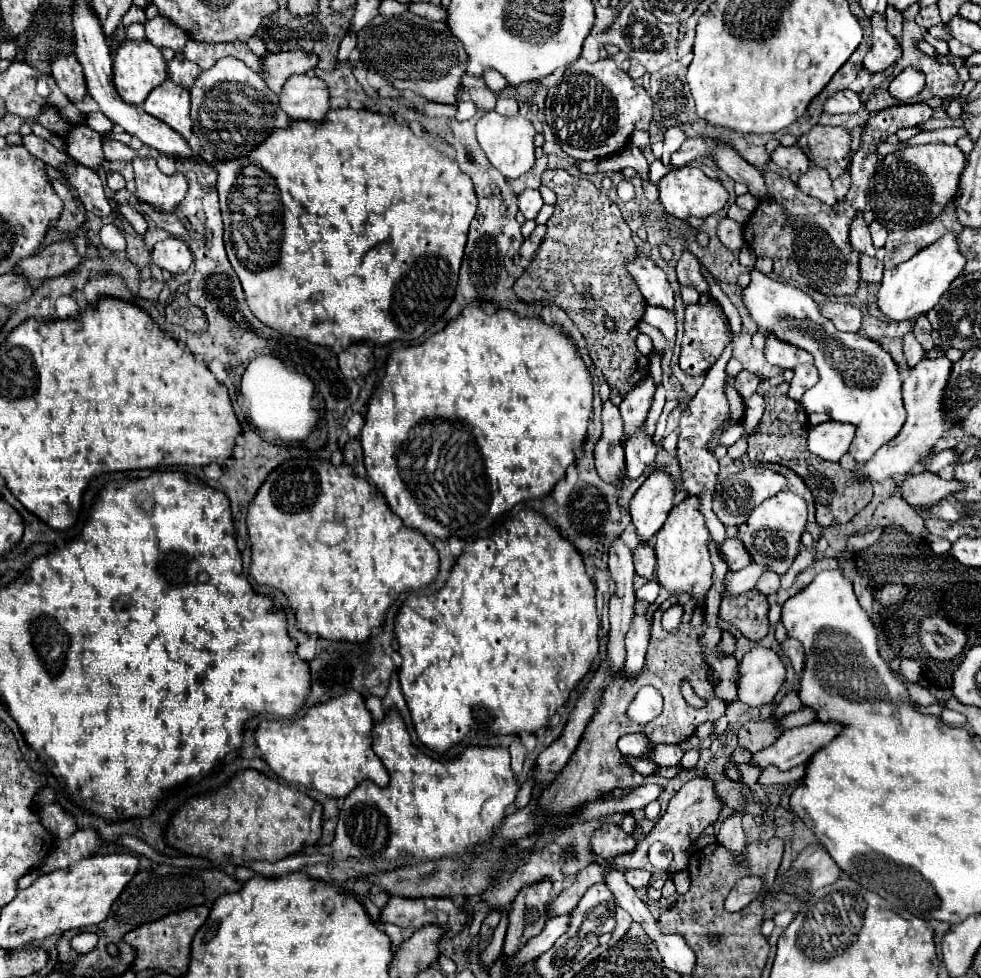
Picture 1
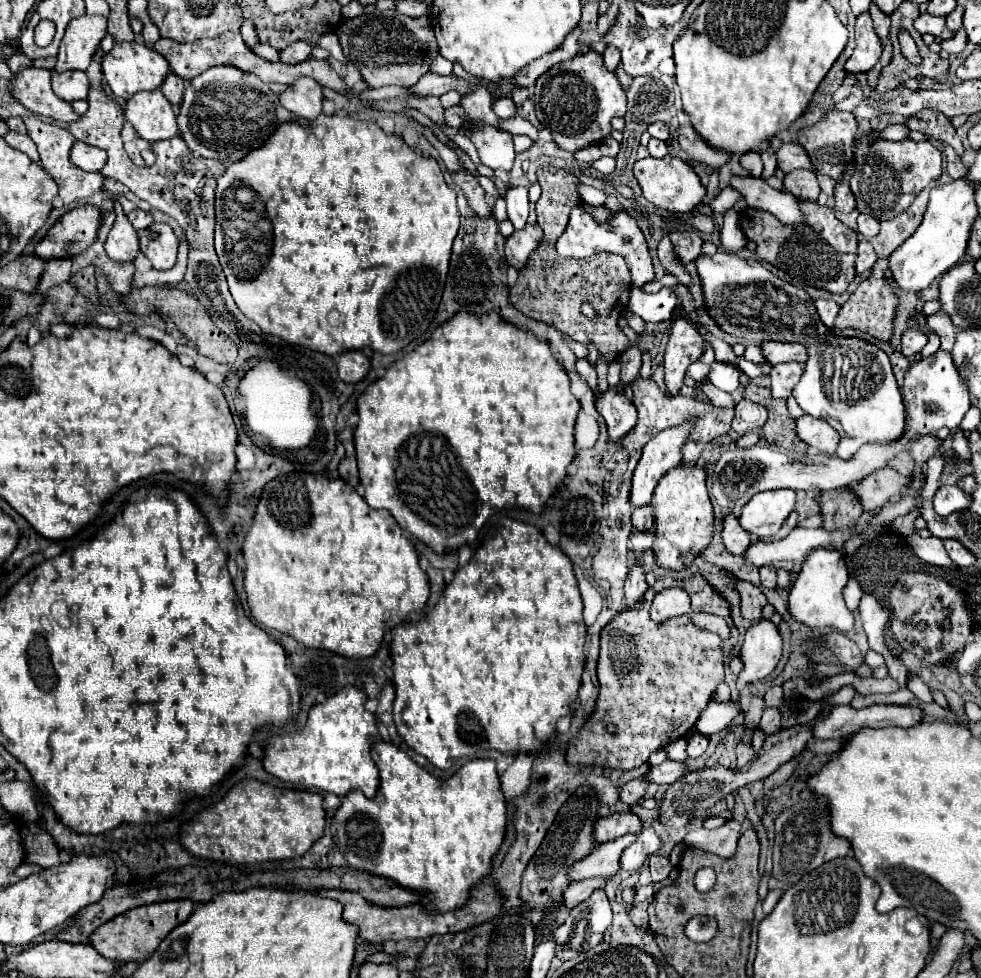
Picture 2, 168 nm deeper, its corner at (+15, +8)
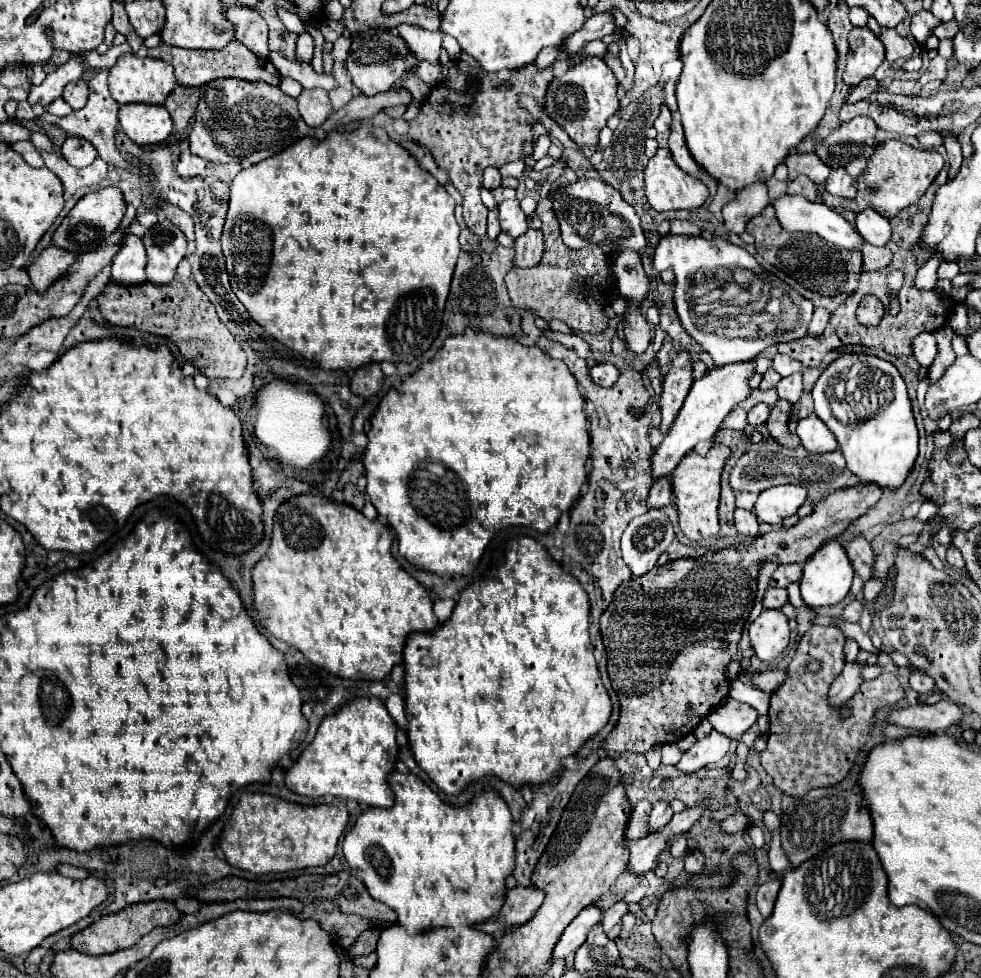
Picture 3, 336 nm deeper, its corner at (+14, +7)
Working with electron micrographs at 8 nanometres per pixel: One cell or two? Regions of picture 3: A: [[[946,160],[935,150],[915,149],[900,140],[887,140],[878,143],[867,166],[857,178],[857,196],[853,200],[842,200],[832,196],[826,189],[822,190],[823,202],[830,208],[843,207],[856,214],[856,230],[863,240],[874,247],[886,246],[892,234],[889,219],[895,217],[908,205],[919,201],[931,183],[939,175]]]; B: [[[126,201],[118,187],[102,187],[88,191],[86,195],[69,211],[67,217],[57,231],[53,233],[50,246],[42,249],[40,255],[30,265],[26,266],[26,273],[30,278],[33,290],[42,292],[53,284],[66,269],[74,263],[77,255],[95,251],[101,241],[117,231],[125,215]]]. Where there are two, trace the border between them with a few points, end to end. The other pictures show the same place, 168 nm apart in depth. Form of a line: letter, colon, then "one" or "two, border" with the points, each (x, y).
A: two, border (856, 214), (860, 210), (869, 207), (888, 219)
B: two, border (51, 243), (60, 246), (75, 256)

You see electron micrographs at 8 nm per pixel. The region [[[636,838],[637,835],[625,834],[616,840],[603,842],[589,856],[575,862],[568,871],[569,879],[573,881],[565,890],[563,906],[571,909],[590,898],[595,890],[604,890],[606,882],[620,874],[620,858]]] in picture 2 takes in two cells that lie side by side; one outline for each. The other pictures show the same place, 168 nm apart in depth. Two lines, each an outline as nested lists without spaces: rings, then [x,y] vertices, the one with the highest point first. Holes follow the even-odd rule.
[[[625,834],[621,838],[603,842],[583,857],[583,860],[575,862],[569,871],[569,879],[574,882],[589,878],[614,877],[621,872],[620,858],[624,850],[635,842],[637,835]]]
[[[595,877],[580,881],[572,881],[570,887],[565,890],[563,906],[572,908],[584,902],[593,894],[595,890],[604,890],[606,882],[610,881],[611,877]]]

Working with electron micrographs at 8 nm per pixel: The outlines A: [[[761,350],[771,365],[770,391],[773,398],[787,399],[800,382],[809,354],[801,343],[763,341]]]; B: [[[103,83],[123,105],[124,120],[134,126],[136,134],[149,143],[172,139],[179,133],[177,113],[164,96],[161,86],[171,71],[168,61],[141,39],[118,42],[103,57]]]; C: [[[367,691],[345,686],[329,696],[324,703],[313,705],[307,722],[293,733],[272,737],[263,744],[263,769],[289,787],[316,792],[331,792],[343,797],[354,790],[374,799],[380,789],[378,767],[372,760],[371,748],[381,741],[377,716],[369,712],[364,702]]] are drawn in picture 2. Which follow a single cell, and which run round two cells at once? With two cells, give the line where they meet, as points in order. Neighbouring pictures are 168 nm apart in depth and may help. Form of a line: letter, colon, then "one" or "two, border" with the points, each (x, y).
A: two, border (802, 365), (795, 361), (789, 361), (776, 363), (771, 366)
B: two, border (160, 89), (137, 91), (122, 102)
C: one

